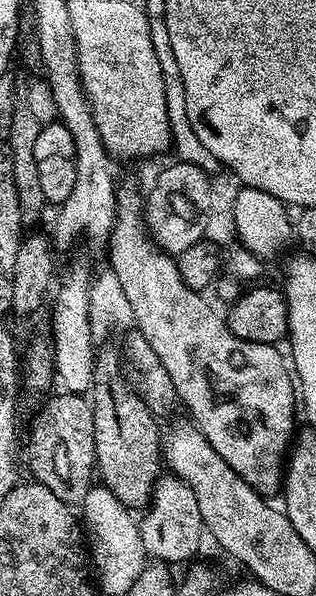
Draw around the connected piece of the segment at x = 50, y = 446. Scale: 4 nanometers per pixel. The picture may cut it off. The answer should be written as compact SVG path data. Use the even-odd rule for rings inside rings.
M57 392L57 397L52 397L40 409L40 414L32 421L32 434L28 437L28 469L33 473L31 475L38 484L44 484L46 488L58 497L58 499L67 503L80 503L94 481L94 470L96 469L96 448L94 447L94 415L92 414L92 406L87 396L79 393Z

